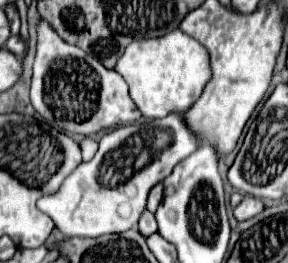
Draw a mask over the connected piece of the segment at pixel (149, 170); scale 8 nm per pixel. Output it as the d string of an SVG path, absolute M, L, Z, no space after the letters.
M170 112L168 116L160 120L144 120L144 122L120 126L104 134L100 140L100 148L96 156L92 158L92 162L82 162L68 176L68 180L62 184L62 188L56 194L42 196L38 200L38 208L56 222L56 228L66 238L72 238L72 236L96 238L102 234L120 234L120 232L126 232L128 228L136 228L142 212L146 210L146 200L148 200L150 190L158 182L162 182L172 172L172 168L180 160L184 160L184 156L190 156L192 152L196 152L202 146L202 142L204 140L196 136L192 128L188 128L188 122L184 122L182 112L176 112L176 114Z

